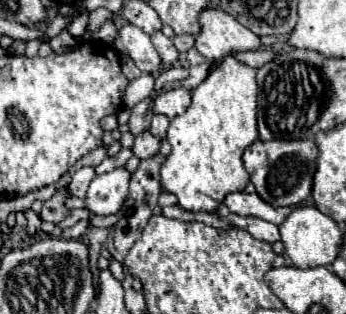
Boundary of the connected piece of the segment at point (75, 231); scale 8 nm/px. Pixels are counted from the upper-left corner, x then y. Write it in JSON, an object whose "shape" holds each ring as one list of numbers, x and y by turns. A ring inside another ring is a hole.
{"shape":[[82,219,70,228,63,229,62,236,66,239,79,239,89,227,89,220]]}

